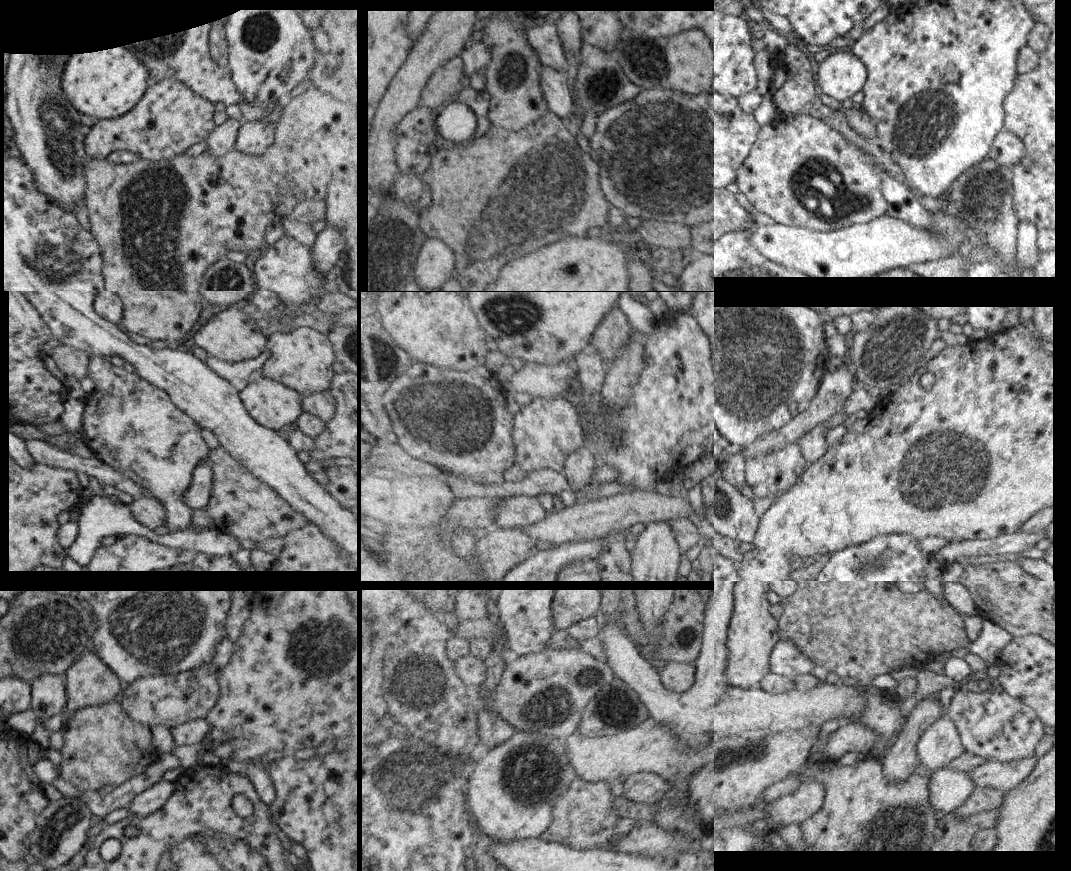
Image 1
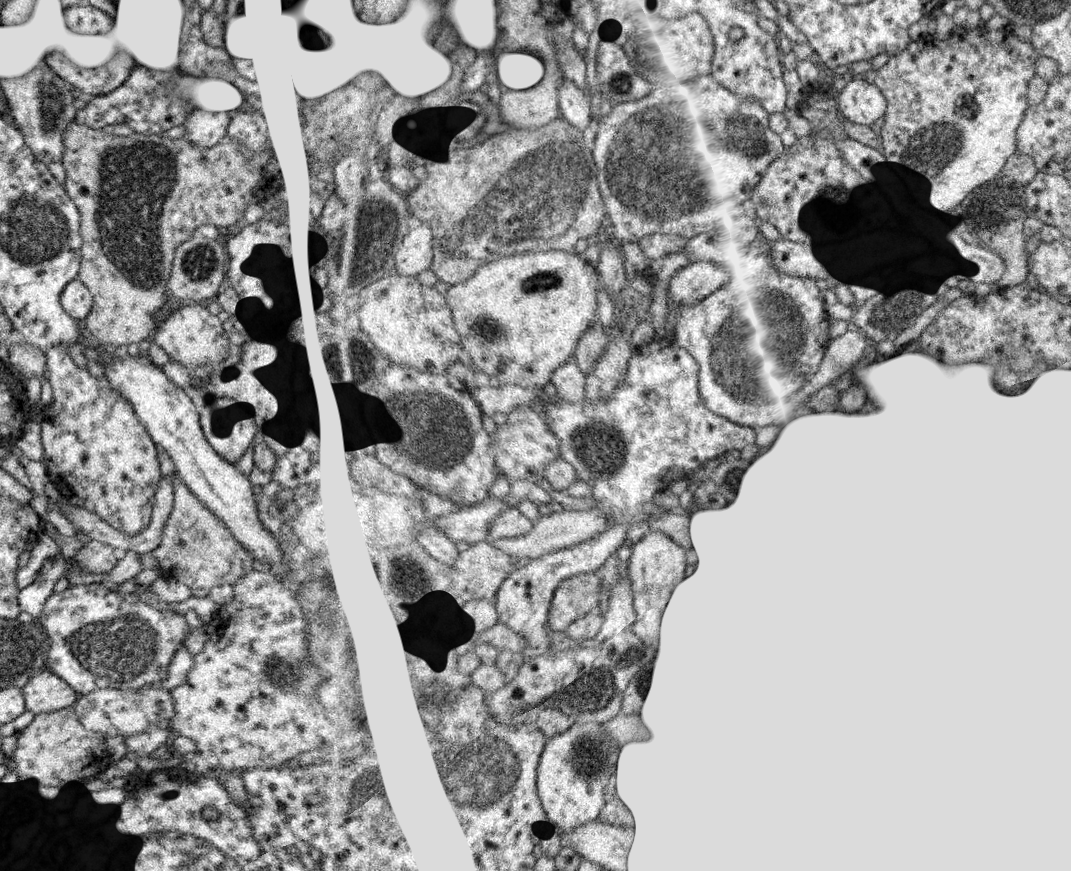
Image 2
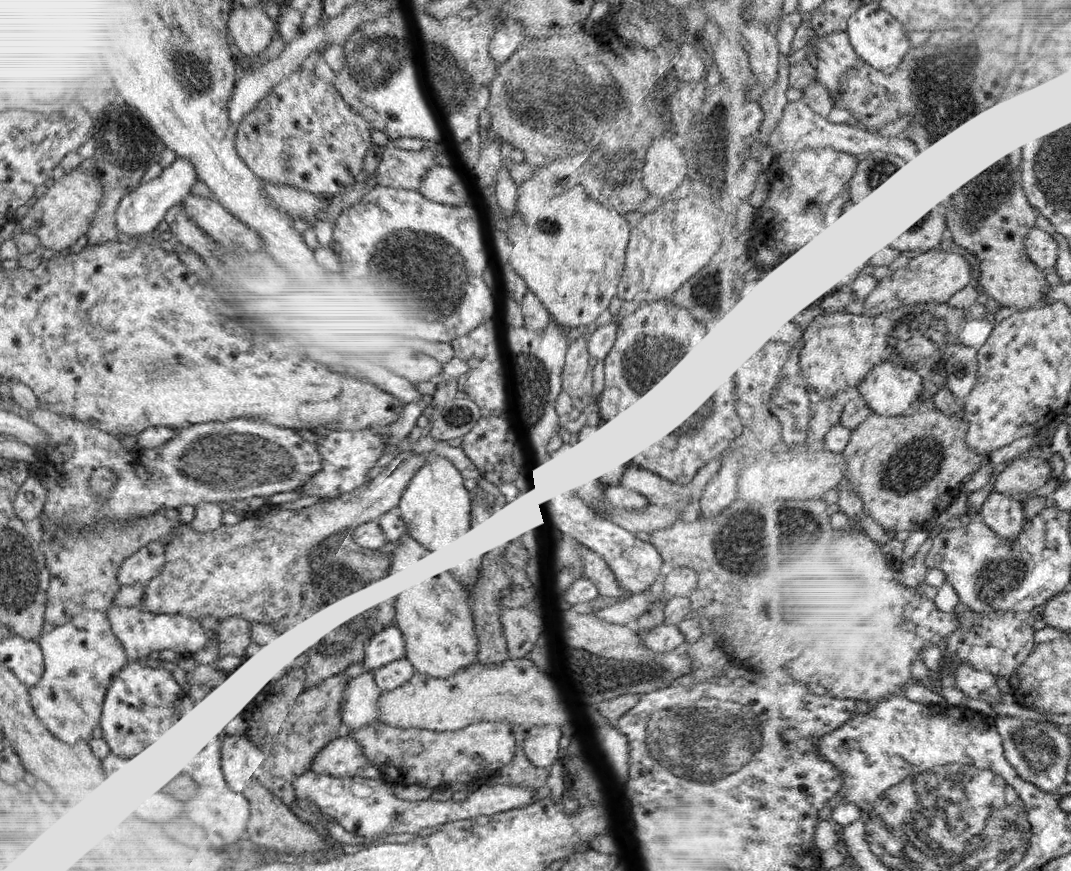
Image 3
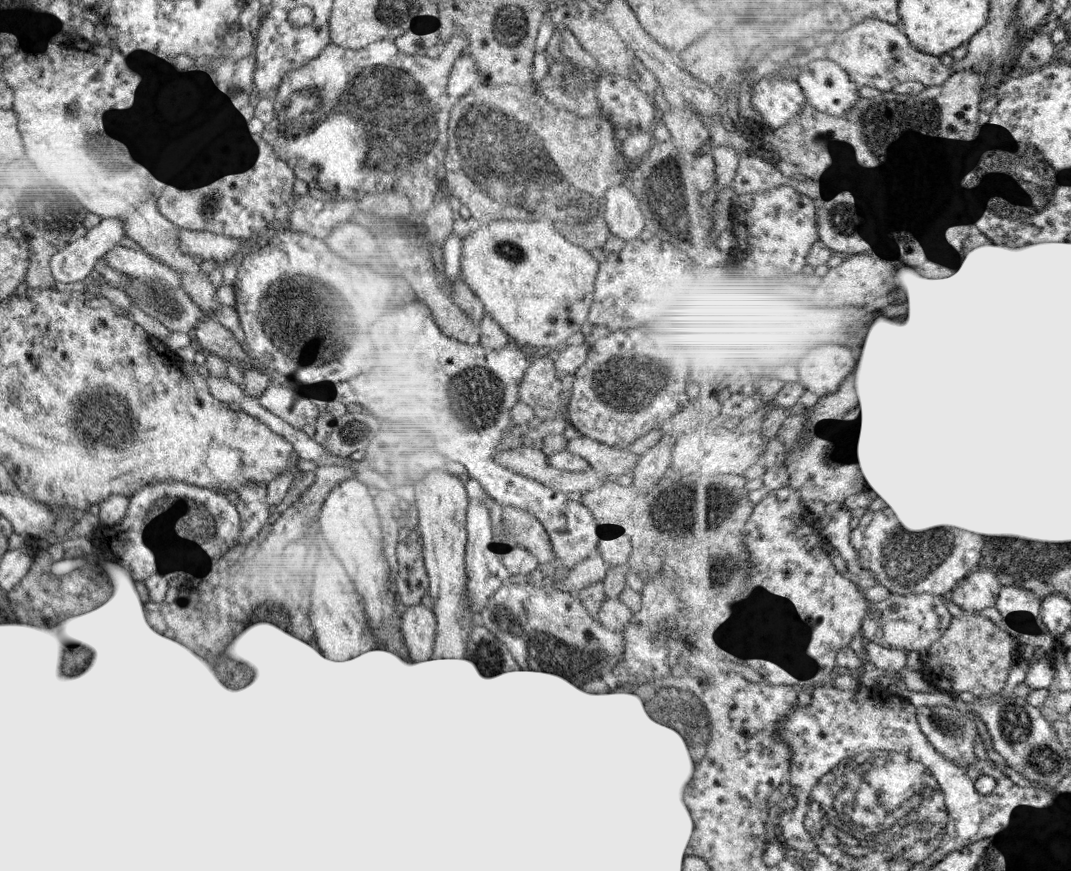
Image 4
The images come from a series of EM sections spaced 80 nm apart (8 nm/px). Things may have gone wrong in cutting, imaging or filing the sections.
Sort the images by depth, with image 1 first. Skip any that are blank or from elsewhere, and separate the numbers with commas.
1, 2, 4, 3

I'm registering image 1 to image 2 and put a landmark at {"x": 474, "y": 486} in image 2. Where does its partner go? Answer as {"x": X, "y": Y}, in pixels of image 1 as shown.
{"x": 494, "y": 470}

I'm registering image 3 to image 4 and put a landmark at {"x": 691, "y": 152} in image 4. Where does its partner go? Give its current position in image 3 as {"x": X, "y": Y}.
{"x": 740, "y": 105}

